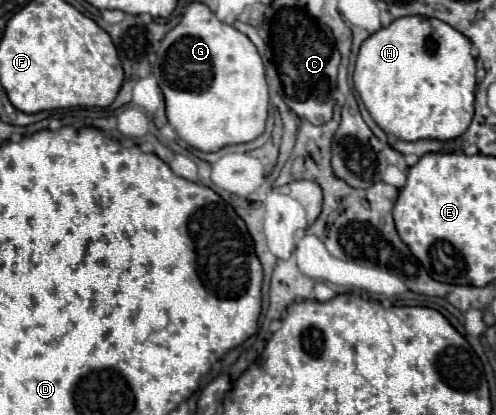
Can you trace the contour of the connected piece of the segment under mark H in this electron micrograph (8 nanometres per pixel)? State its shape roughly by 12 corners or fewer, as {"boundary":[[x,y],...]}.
{"boundary":[[407,16],[369,36],[353,84],[399,140],[473,120],[471,42]]}

